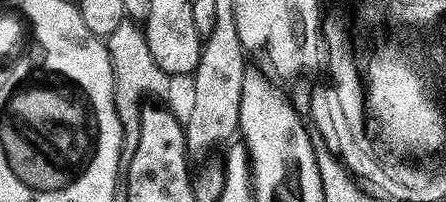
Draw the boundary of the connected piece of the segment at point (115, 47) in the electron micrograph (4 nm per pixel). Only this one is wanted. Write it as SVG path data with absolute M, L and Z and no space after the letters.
M126 18L119 28L107 37L107 47L115 74L115 102L125 135L125 149L121 155L121 162L127 166L135 162L135 154L139 151L139 130L143 126L143 114L147 102L164 101L161 99L169 92L171 77L161 69L159 62L155 62L151 46L147 46L147 38L140 23Z

